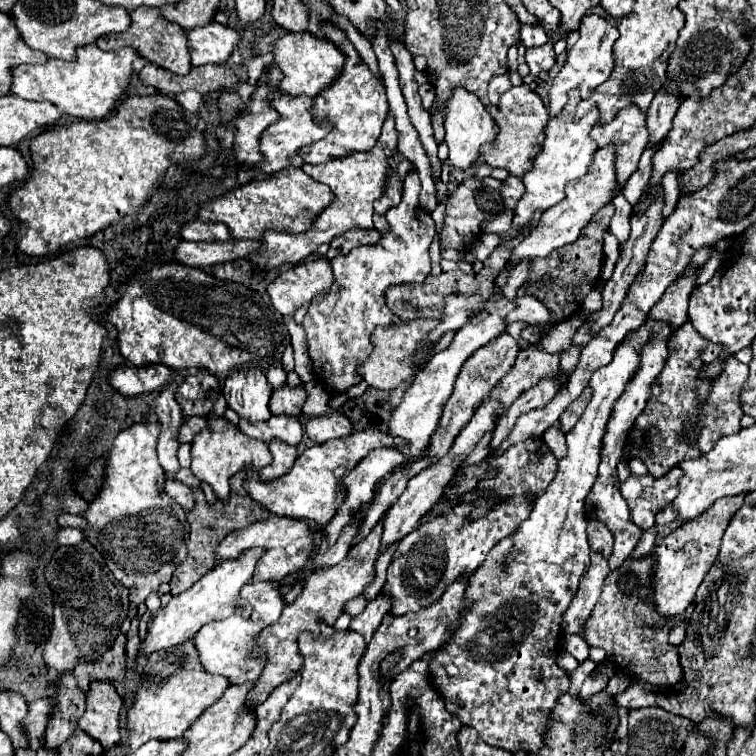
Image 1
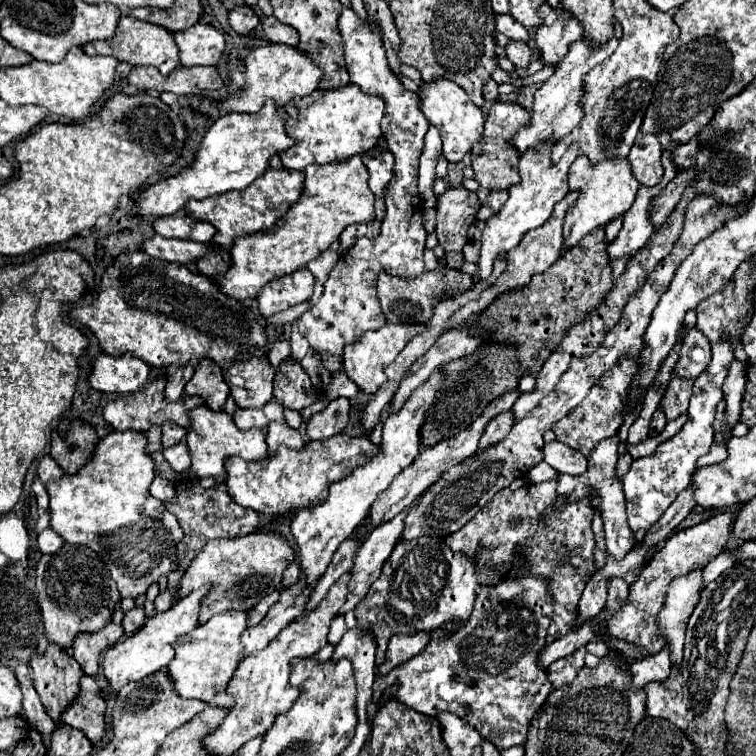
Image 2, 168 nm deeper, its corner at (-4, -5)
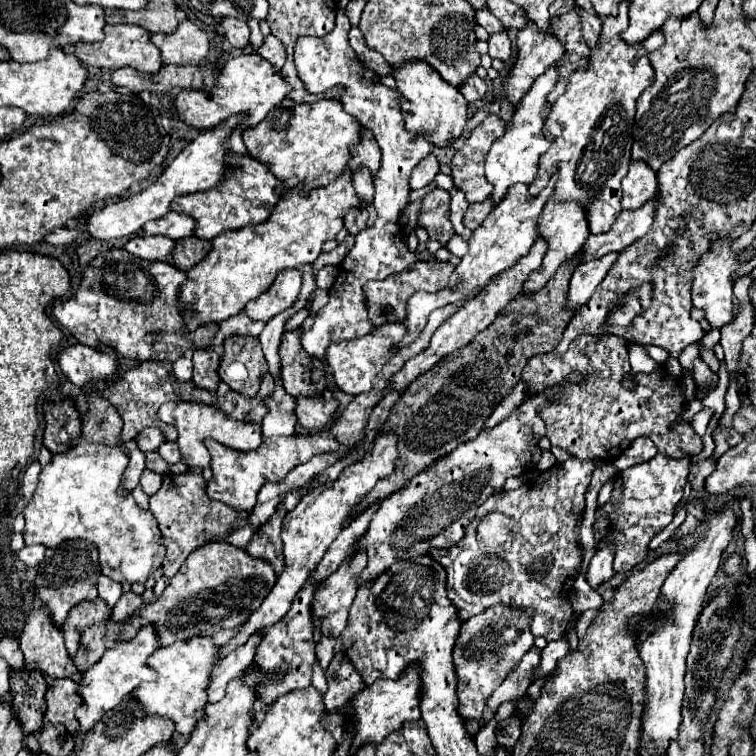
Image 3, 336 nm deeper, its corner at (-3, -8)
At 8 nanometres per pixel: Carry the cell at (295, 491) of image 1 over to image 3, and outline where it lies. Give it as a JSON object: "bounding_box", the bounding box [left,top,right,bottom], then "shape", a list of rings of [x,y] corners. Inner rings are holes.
{"bounding_box":[205,430,337,512],"shape":[[[323,430],[315,434],[297,434],[289,438],[265,438],[263,444],[253,452],[239,452],[215,440],[207,440],[205,446],[211,454],[213,470],[213,480],[207,484],[209,498],[223,502],[235,508],[237,512],[251,512],[257,504],[257,494],[261,486],[267,482],[281,482],[287,476],[287,472],[299,464],[297,456],[303,456],[303,446],[337,446],[337,440],[327,430]]]}

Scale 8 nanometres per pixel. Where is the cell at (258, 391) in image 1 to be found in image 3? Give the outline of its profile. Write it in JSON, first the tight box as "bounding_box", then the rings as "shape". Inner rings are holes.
{"bounding_box":[219,336,269,398],"shape":[[[233,336],[233,338],[227,338],[223,346],[225,346],[225,354],[221,358],[221,368],[219,368],[221,380],[227,382],[231,386],[231,390],[245,394],[249,398],[255,398],[257,388],[261,384],[261,378],[269,372],[269,366],[267,366],[267,360],[265,360],[265,354],[261,350],[259,340],[253,336]],[[233,360],[243,362],[247,366],[247,370],[249,370],[247,382],[233,382],[225,376],[223,370]]]}

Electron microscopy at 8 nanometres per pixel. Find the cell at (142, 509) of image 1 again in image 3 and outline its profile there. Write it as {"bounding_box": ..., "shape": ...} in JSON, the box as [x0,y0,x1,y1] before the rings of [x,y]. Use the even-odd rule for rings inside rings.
{"bounding_box":[23,440,165,584],"shape":[[[81,440],[73,450],[65,454],[55,454],[53,460],[41,470],[39,484],[33,494],[33,500],[23,510],[25,516],[25,544],[45,544],[45,546],[59,546],[65,540],[87,540],[97,546],[99,550],[99,564],[103,574],[113,578],[115,582],[129,582],[129,584],[145,584],[149,576],[157,568],[163,566],[165,560],[165,546],[161,540],[161,530],[157,520],[149,510],[141,510],[133,500],[131,492],[121,490],[123,472],[129,464],[129,456],[121,446],[105,446]]]}

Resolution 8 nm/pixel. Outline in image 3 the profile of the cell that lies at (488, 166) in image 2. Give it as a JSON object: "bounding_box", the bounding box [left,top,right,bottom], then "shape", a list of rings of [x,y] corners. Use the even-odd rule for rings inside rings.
{"bounding_box":[453,114,507,202],"shape":[[[489,114],[473,132],[471,136],[459,146],[457,154],[453,156],[453,180],[459,190],[465,192],[467,200],[473,202],[483,202],[489,198],[493,188],[489,186],[483,164],[485,164],[485,154],[489,152],[491,144],[501,138],[505,132],[507,124],[495,116]]]}

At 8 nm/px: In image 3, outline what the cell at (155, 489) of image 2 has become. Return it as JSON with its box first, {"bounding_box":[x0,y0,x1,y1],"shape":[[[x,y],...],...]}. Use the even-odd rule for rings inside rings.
{"bounding_box":[141,470,163,496],"shape":[[[145,470],[141,476],[141,488],[147,496],[153,496],[161,488],[161,482],[163,482],[163,478],[155,472],[149,472],[149,470]]]}

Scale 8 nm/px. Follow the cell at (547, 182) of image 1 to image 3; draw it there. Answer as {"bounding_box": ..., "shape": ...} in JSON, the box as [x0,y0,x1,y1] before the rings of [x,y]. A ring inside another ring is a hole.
{"bounding_box":[399,174,557,348],"shape":[[[557,174],[551,178],[551,184],[537,196],[529,196],[529,184],[513,184],[507,190],[505,198],[495,206],[495,210],[485,218],[485,222],[473,232],[473,236],[469,240],[469,252],[461,258],[461,264],[451,274],[449,286],[445,290],[439,290],[433,294],[431,292],[417,292],[409,298],[407,334],[401,340],[399,348],[409,346],[419,336],[419,332],[427,324],[427,316],[431,310],[447,306],[447,304],[455,304],[461,300],[463,302],[471,300],[493,276],[497,276],[503,270],[507,270],[509,266],[513,266],[515,260],[519,260],[521,256],[525,256],[531,250],[533,242],[537,240],[537,218],[541,216],[541,210],[545,208],[555,182],[557,182]]]}

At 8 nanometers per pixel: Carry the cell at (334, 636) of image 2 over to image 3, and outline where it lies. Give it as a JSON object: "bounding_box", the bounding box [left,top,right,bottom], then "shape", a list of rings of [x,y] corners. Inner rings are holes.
{"bounding_box":[315,636,335,670],"shape":[[[323,636],[321,642],[317,642],[317,648],[315,648],[315,654],[323,666],[323,670],[329,666],[329,662],[333,660],[333,646],[335,646],[335,638],[329,638],[329,636]]]}

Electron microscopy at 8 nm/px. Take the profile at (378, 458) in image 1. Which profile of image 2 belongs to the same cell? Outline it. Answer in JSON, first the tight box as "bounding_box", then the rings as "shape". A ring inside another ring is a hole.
{"bounding_box":[290,369,442,585],"shape":[[[442,369],[434,371],[430,379],[418,387],[410,399],[402,405],[402,409],[396,415],[390,415],[382,423],[382,443],[378,455],[374,455],[368,463],[356,467],[352,473],[348,473],[344,479],[336,481],[328,489],[326,501],[310,507],[310,509],[300,509],[298,513],[292,515],[290,519],[290,531],[294,535],[296,543],[296,557],[300,559],[300,569],[306,575],[306,585],[314,585],[320,575],[326,571],[334,551],[342,541],[346,541],[352,531],[364,521],[370,505],[378,497],[378,493],[386,491],[388,485],[394,481],[394,477],[420,453],[420,443],[418,443],[418,431],[424,423],[424,413],[428,407],[434,403],[434,395],[442,387]]]}

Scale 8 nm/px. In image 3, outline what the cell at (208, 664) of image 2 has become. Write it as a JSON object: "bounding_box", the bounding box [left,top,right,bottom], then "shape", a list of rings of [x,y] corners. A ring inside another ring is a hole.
{"bounding_box":[133,636,221,736],"shape":[[[193,636],[171,646],[159,648],[149,660],[149,666],[157,670],[153,682],[145,682],[133,690],[133,696],[143,704],[149,716],[167,716],[175,722],[175,730],[189,736],[197,722],[205,714],[207,688],[211,684],[211,670],[221,662],[219,646],[213,644],[209,636]]]}

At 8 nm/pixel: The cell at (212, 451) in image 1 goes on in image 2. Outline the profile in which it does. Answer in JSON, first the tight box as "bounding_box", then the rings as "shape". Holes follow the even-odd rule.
{"bounding_box":[188,407,268,481],"shape":[[[194,407],[192,411],[188,411],[188,419],[190,419],[190,427],[188,427],[188,451],[192,457],[192,471],[202,479],[202,477],[216,477],[220,481],[224,481],[226,473],[224,473],[224,457],[228,455],[238,455],[244,459],[264,459],[268,455],[268,445],[264,441],[264,431],[262,429],[250,429],[250,431],[242,431],[234,425],[234,421],[230,419],[228,413],[224,411],[212,411],[208,407]]]}

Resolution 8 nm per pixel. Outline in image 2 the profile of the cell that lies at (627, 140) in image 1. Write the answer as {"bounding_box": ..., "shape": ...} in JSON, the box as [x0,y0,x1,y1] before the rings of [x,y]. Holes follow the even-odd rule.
{"bounding_box":[562,155,638,251],"shape":[[[582,155],[578,157],[570,171],[568,171],[568,189],[578,193],[576,203],[566,211],[564,217],[564,245],[562,251],[568,251],[572,247],[578,245],[578,241],[588,235],[590,231],[594,231],[596,227],[608,223],[610,219],[624,215],[630,209],[630,203],[634,203],[636,199],[636,191],[638,191],[638,181],[634,179],[628,159],[614,159],[614,161],[606,161],[606,163],[598,163],[596,167],[590,165],[590,161]]]}

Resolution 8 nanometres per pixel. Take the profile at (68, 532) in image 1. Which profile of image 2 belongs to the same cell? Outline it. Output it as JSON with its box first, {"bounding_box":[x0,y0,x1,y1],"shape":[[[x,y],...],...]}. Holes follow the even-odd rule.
{"bounding_box":[36,529,62,553],"shape":[[[44,529],[38,537],[36,537],[36,549],[40,551],[40,553],[54,553],[54,551],[58,551],[60,547],[62,547],[62,537],[58,535],[58,533],[54,533],[54,531],[50,531],[50,529]]]}

